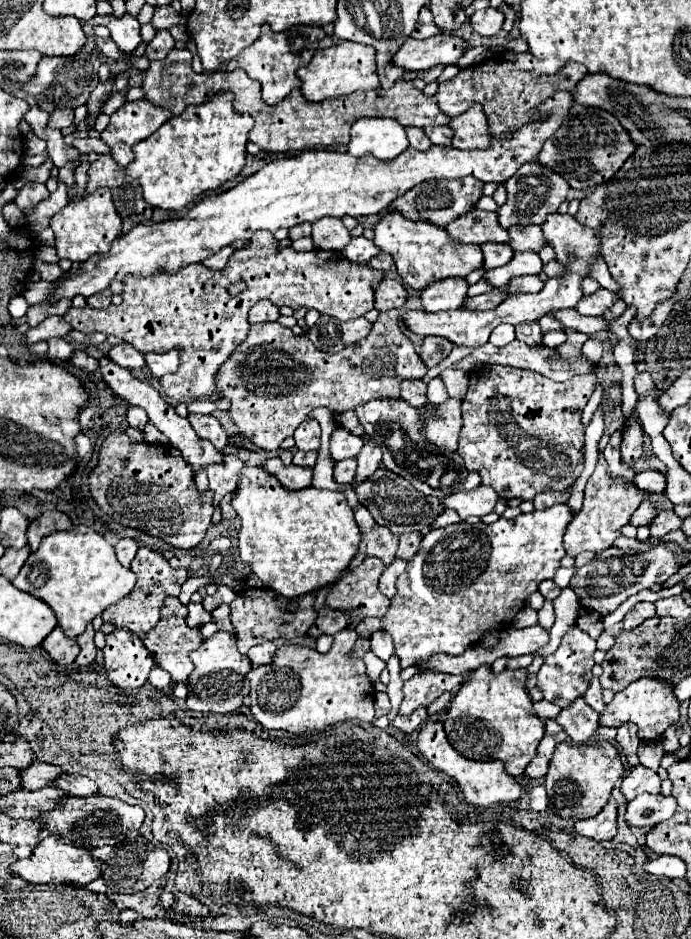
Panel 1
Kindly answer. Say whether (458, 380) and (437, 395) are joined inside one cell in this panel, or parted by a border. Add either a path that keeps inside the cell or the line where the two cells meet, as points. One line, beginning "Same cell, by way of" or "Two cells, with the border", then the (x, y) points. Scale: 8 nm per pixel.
Two cells, with the border (440, 376), (442, 378), (442, 381), (444, 382), (444, 385), (446, 386), (449, 398)

